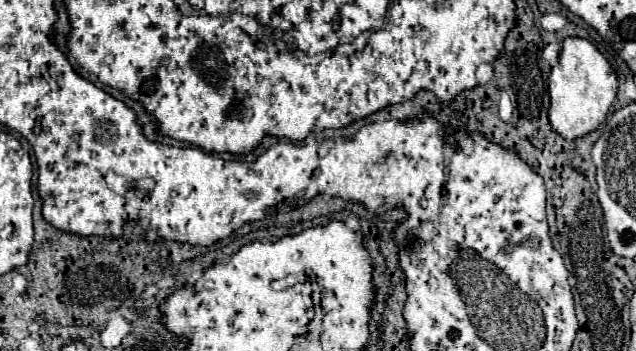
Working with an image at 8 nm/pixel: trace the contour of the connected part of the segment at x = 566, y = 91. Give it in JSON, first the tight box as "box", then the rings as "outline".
{"box":[548,38,618,140],"outline":[[[566,38],[562,44],[558,66],[552,68],[548,78],[548,120],[552,130],[564,140],[576,140],[586,136],[588,132],[594,132],[606,120],[606,114],[616,98],[616,90],[618,78],[608,60],[596,50],[596,46],[582,38]]]}

